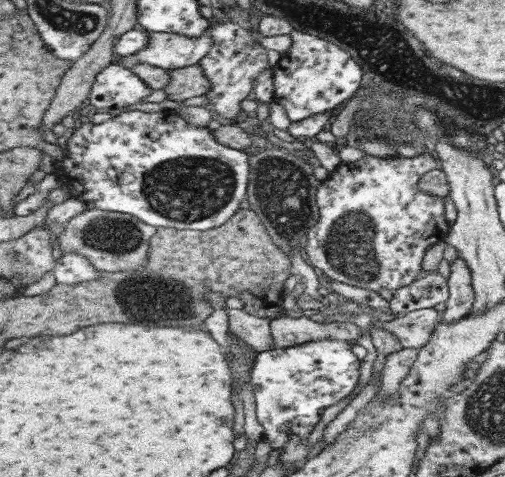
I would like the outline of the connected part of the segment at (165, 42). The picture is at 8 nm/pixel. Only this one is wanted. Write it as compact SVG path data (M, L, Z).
M148 31L150 44L132 56L117 56L116 62L131 68L136 63L150 63L166 70L193 67L210 52L212 33L206 32L198 38L176 33Z

